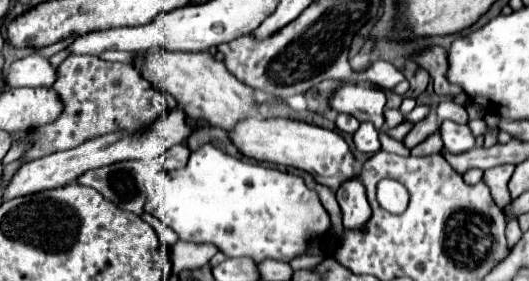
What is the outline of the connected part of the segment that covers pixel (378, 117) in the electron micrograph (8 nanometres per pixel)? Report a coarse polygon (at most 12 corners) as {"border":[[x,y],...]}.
{"border":[[345,83],[331,97],[331,107],[369,121],[385,123],[385,93]]}

